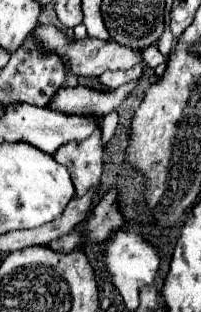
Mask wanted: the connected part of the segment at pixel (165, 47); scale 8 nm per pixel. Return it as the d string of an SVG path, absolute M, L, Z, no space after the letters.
M165 26L165 32L163 32L163 36L159 38L157 46L159 46L159 52L161 52L163 56L167 56L167 54L173 50L173 34L171 34L169 26Z

